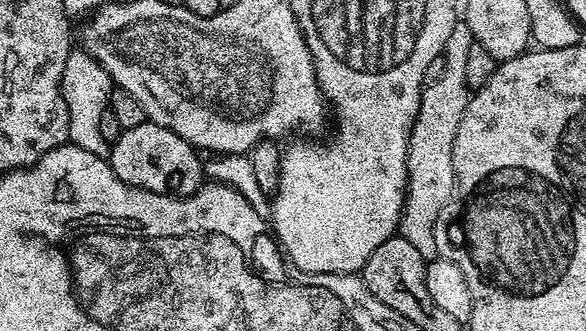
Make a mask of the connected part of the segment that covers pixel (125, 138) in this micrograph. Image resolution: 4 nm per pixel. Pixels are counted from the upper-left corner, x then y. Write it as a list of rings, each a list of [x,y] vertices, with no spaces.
[[[153,121],[135,123],[123,130],[118,140],[110,148],[108,162],[110,168],[130,187],[145,191],[174,193],[181,185],[183,192],[190,193],[199,186],[198,159],[195,148],[186,139],[181,139],[175,131]]]

